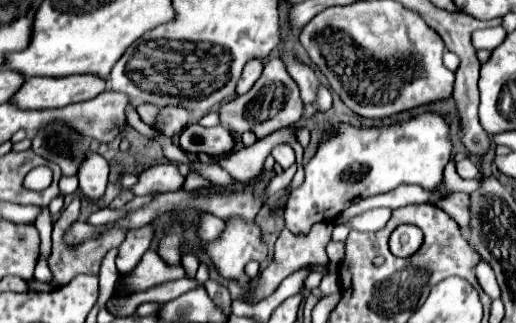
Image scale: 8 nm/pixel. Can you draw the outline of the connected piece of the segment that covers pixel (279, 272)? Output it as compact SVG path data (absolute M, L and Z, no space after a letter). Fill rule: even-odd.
M316 223L316 225L312 225L312 229L310 229L310 233L308 233L306 237L302 237L302 235L292 235L288 229L284 229L284 231L280 233L276 245L274 245L274 261L260 273L260 277L258 277L258 281L256 281L256 289L250 291L248 295L240 297L240 299L246 301L246 303L260 301L260 299L272 295L272 293L278 289L278 285L284 281L284 277L288 277L289 274L298 269L312 264L327 265L329 259L326 253L326 245L330 243L332 227L334 227L332 223Z

